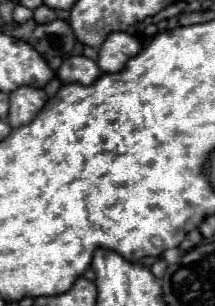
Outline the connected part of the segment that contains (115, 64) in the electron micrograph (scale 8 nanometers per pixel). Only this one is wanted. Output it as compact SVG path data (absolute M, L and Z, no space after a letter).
M111 33L99 49L99 67L105 73L117 73L125 67L127 59L141 51L141 43L129 33Z

